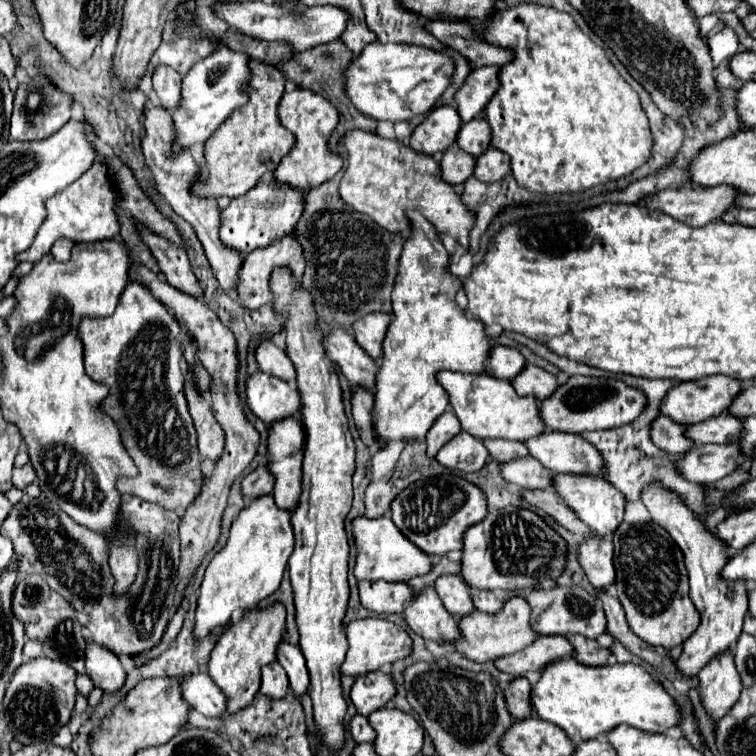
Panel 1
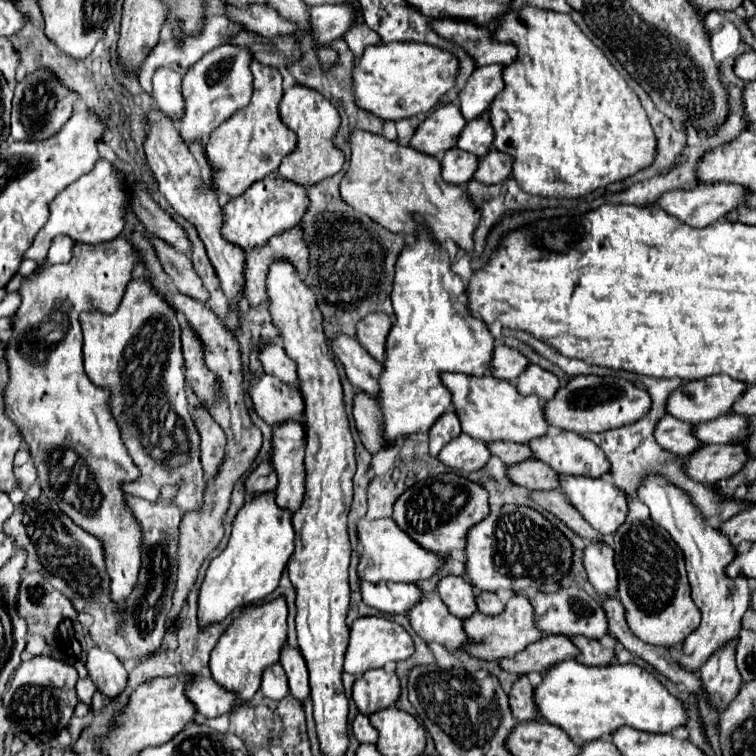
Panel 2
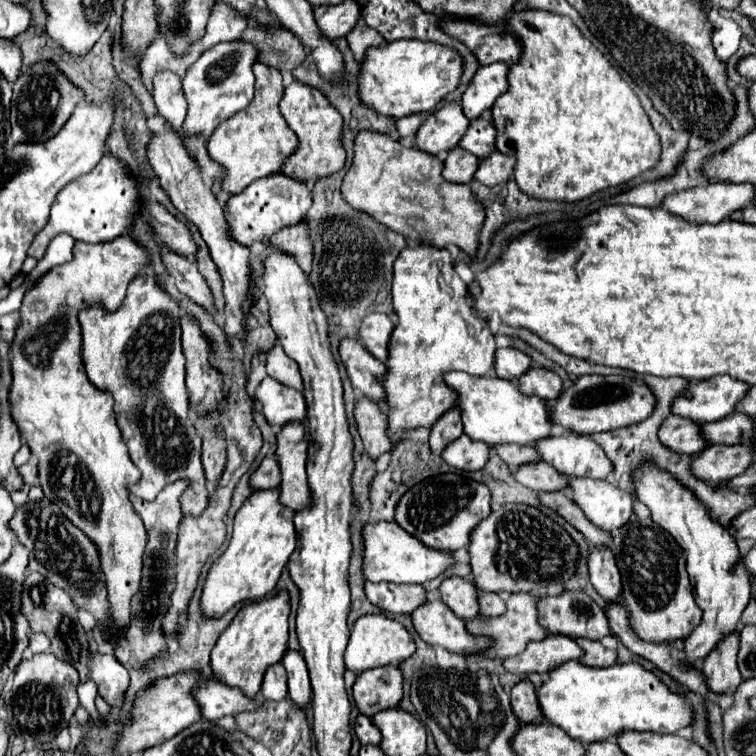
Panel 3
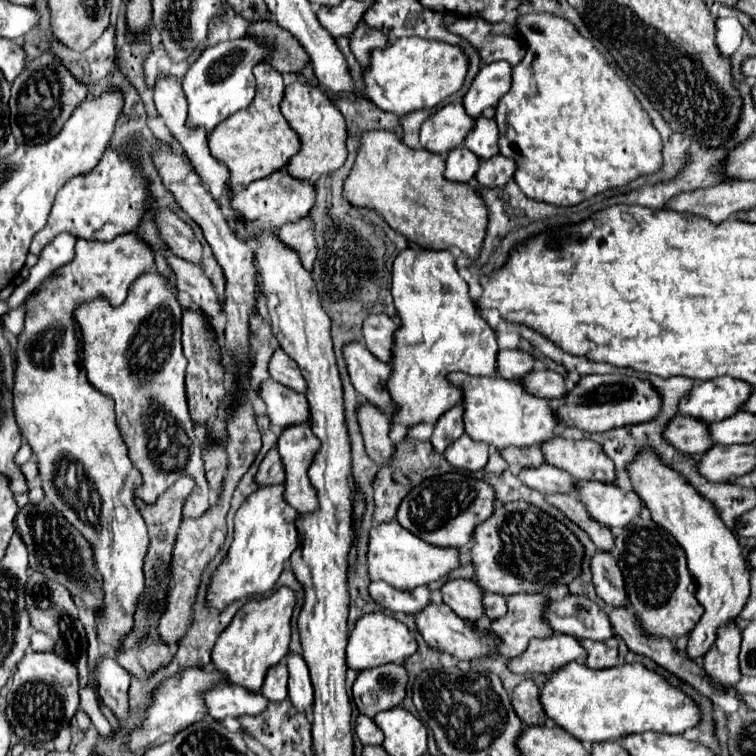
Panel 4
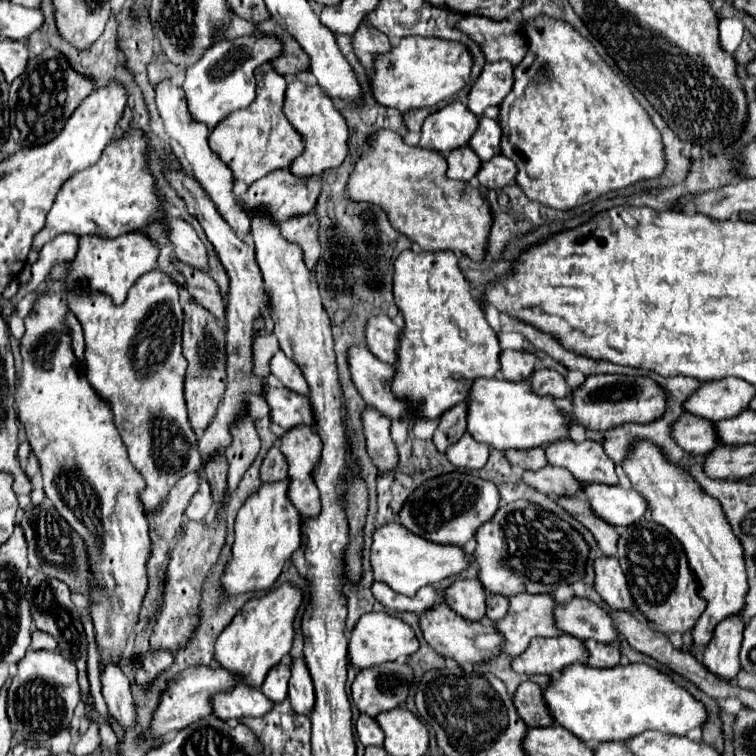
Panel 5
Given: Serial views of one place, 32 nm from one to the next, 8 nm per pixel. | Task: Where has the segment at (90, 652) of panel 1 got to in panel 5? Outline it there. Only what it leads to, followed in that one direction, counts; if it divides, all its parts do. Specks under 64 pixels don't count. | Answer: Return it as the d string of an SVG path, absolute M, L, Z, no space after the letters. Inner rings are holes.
M106 664L102 674L102 694L108 710L122 728L136 726L136 706L130 692L130 680L116 664Z

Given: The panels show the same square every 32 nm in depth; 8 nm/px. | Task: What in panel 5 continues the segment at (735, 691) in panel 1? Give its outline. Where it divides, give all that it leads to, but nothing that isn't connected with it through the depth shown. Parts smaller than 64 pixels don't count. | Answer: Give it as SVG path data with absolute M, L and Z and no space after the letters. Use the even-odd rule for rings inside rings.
M742 610L736 616L728 616L716 626L712 632L712 644L708 644L704 652L704 666L720 678L734 680L740 670L740 644L744 630L744 614Z

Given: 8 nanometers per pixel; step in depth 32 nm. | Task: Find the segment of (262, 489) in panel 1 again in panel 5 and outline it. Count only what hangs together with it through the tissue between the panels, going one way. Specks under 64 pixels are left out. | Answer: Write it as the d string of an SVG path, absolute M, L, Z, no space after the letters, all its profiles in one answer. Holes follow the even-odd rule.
M272 446L264 458L262 470L260 470L260 478L262 482L276 482L276 480L284 480L288 476L288 464L286 464L286 456L280 452L278 446Z

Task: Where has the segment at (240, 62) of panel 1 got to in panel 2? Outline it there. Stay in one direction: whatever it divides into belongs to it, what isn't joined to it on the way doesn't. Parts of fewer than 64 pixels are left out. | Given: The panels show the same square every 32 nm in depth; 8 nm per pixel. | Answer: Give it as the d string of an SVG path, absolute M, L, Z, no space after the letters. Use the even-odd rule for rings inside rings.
M220 44L208 54L204 54L182 78L182 94L186 102L186 112L178 124L178 132L186 144L194 140L206 142L214 128L228 120L234 112L244 108L252 98L252 72L250 72L252 52L250 48L240 48L234 44Z

